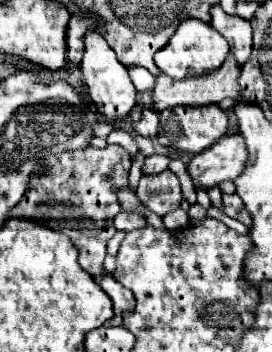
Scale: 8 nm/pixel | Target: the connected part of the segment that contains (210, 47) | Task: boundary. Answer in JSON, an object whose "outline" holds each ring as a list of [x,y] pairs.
{"outline":[[[188,19],[184,21],[176,33],[172,35],[172,39],[156,53],[156,65],[162,73],[170,75],[172,79],[186,79],[186,77],[194,77],[194,75],[202,75],[208,71],[216,71],[218,67],[222,67],[222,63],[228,57],[228,43],[222,35],[218,35],[218,31],[212,29],[212,25],[206,25],[198,19]]]}

